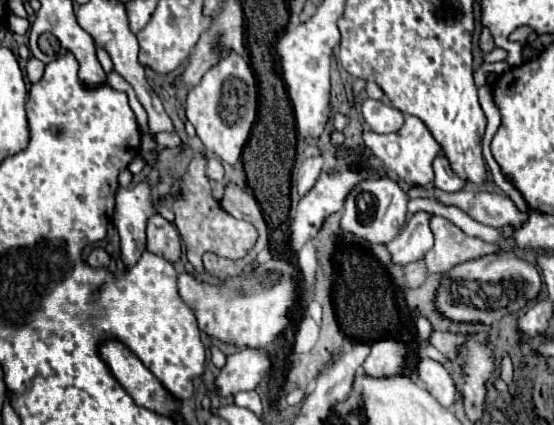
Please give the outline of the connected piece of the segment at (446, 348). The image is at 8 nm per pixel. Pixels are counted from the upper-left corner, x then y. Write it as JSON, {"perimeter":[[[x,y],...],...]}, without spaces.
{"perimeter":[[[434,330],[432,336],[430,336],[430,344],[432,344],[434,348],[438,348],[442,354],[452,356],[452,354],[454,354],[454,348],[462,344],[462,338],[456,338],[456,336],[450,334],[450,332],[436,332],[436,330]]]}

